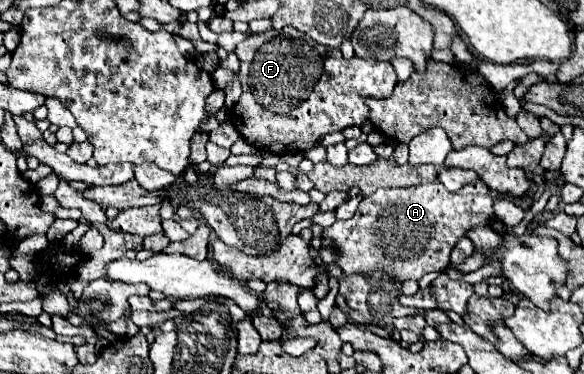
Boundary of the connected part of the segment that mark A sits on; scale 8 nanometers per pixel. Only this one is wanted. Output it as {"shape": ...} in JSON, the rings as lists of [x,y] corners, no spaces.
{"shape":[[[471,182],[463,186],[459,192],[449,192],[443,184],[419,184],[411,188],[379,188],[375,194],[361,200],[357,212],[349,220],[337,220],[335,224],[323,228],[323,238],[333,242],[333,250],[337,252],[335,264],[345,274],[363,274],[365,278],[371,278],[375,270],[381,270],[389,276],[393,276],[399,282],[405,282],[409,278],[421,280],[429,272],[443,272],[449,264],[449,254],[457,246],[461,238],[467,236],[469,230],[475,226],[491,226],[495,220],[493,210],[493,196],[485,182]]]}

